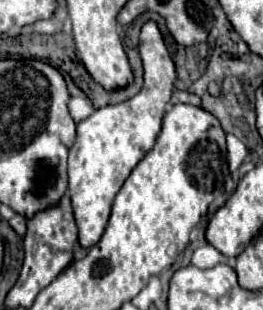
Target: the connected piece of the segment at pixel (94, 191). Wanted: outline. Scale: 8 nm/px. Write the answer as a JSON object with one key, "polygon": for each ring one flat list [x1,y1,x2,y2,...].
{"polygon":[[147,21,141,27,139,55,143,59,145,69,145,83,141,91,125,103,101,107,91,117,77,123,77,141,69,151,67,193,71,197,75,221,79,227,79,243,85,249,89,249,101,239,109,221,115,195,119,193,133,167,155,145,155,139,161,131,165,105,171,97,175,65,167,53,167,47,155,21]]}

